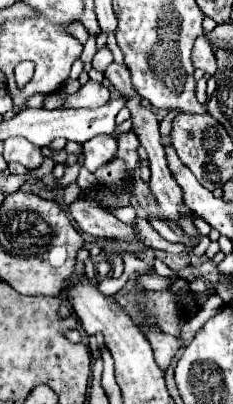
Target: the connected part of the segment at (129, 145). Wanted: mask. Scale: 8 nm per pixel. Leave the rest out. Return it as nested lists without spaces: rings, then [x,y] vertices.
[[[126,132],[126,134],[118,136],[118,158],[126,162],[130,172],[134,172],[134,168],[138,164],[138,152],[136,152],[138,146],[140,146],[140,142],[134,132]]]

